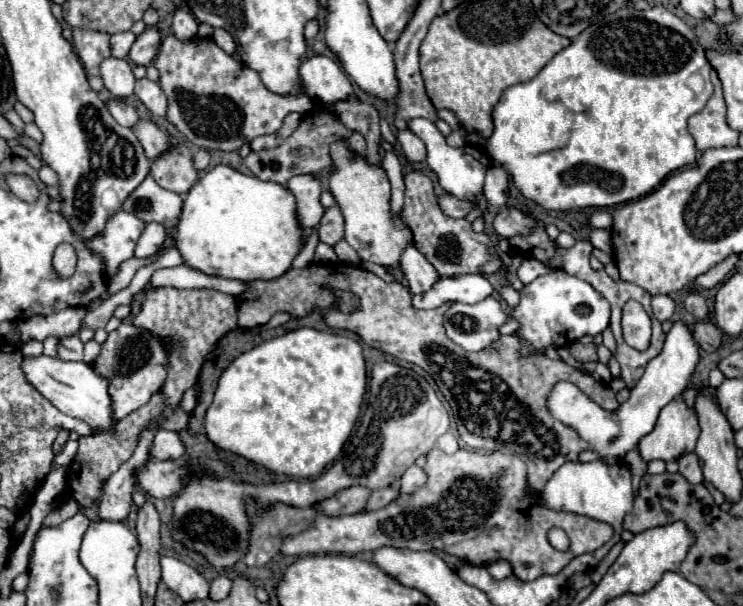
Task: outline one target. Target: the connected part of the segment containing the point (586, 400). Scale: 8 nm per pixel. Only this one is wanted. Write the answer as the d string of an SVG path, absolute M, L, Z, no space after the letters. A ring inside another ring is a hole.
M678 321L666 333L662 353L648 363L642 379L636 383L634 389L630 389L630 399L622 403L618 409L606 411L598 403L594 403L584 391L580 391L574 383L560 381L548 393L546 401L548 411L554 419L572 427L590 445L590 449L598 453L600 461L604 461L606 465L618 465L626 457L626 453L632 451L638 445L638 441L654 429L660 409L686 389L696 365L698 365L696 341L692 339L686 325Z

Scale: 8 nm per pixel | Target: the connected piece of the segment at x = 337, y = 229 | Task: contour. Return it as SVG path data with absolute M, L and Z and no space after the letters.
M338 207L324 211L324 217L318 227L318 235L320 235L320 241L330 247L334 247L338 241L344 239L344 217Z

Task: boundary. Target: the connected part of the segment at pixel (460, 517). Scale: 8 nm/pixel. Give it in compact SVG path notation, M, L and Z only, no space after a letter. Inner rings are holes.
M432 449L428 453L424 471L428 473L428 483L422 489L416 489L410 495L400 495L388 507L378 511L366 511L360 515L344 515L344 517L318 515L302 533L284 537L280 545L280 553L282 555L316 555L316 553L344 553L344 551L364 553L364 551L380 549L384 545L404 547L414 551L440 549L458 559L466 559L470 565L488 565L498 559L506 559L512 565L514 575L518 579L534 581L540 575L558 573L576 555L596 551L614 533L612 527L608 527L608 523L594 521L582 515L548 511L542 505L536 507L536 497L526 491L526 463L516 455L504 455L500 451L478 453L468 449L458 449L456 453L448 455L440 449ZM498 471L504 471L504 475L496 477ZM550 527L562 527L570 537L570 549L566 553L556 551L548 543L546 533Z

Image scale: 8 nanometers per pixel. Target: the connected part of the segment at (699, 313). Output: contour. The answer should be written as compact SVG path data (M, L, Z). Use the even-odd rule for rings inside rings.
M690 293L690 297L686 297L686 301L684 301L684 307L696 319L708 321L708 305L706 305L706 301L698 293Z

